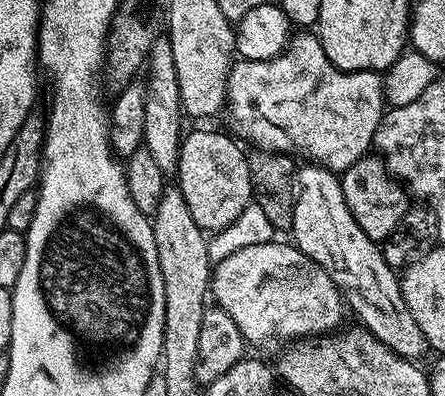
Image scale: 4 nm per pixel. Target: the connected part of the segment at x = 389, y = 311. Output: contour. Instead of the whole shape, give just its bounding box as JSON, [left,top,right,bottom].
[290,164,428,360]

